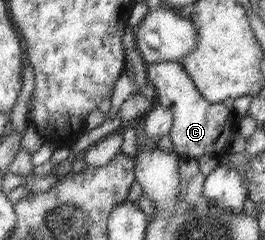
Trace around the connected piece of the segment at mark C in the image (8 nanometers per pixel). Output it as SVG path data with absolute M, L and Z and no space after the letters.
M180 62L145 63L146 79L155 87L155 103L167 107L174 113L174 125L169 133L173 142L173 153L183 159L199 159L203 155L225 154L231 145L231 123L233 113L227 107L213 107L199 91L190 73Z

